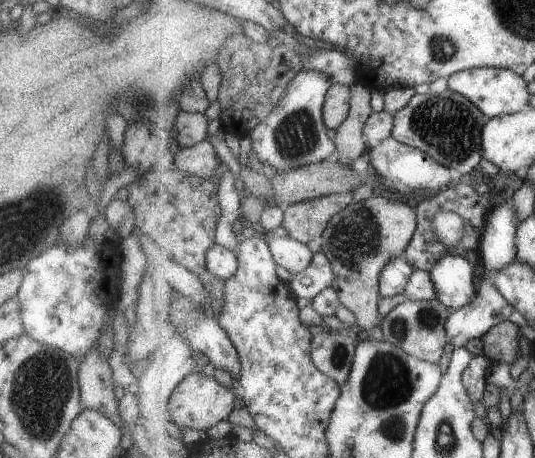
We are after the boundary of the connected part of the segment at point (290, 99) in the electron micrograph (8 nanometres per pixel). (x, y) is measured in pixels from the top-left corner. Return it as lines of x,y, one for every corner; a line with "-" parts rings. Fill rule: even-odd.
321,70
302,71
295,79
281,104
254,130
254,152
265,164
270,164
280,172
290,172
296,168
324,162
336,152
336,142
328,136
329,126
325,121
325,104
334,81

